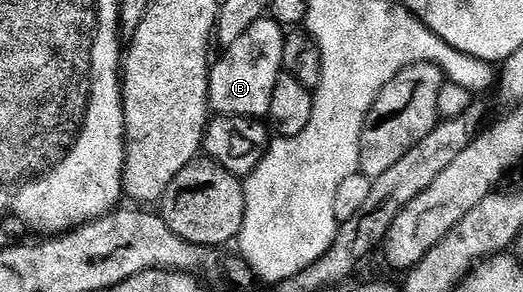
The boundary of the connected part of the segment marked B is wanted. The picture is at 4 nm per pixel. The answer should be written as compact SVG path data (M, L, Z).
M271 16L252 22L234 44L223 51L220 59L213 61L208 75L208 104L217 115L233 118L267 119L270 99L274 96L274 84L284 70L282 48L285 27Z

